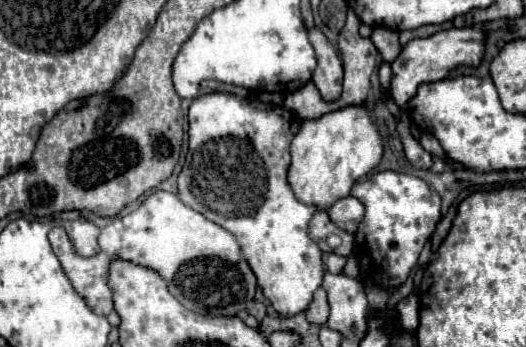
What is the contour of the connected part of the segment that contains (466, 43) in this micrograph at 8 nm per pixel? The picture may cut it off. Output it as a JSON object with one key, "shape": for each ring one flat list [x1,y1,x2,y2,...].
{"shape":[[463,27,463,29,447,29,439,31,427,38,417,38,407,43,399,57,393,61,393,77,391,77,391,97,399,107,407,107,407,101,415,95,417,87,425,81,439,81,449,75,449,71,457,69,459,65,479,67,485,55,485,31,475,27]]}

